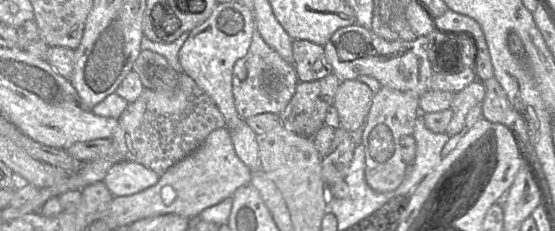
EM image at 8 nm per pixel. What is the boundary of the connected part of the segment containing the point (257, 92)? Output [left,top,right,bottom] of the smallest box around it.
[232,30,299,119]

